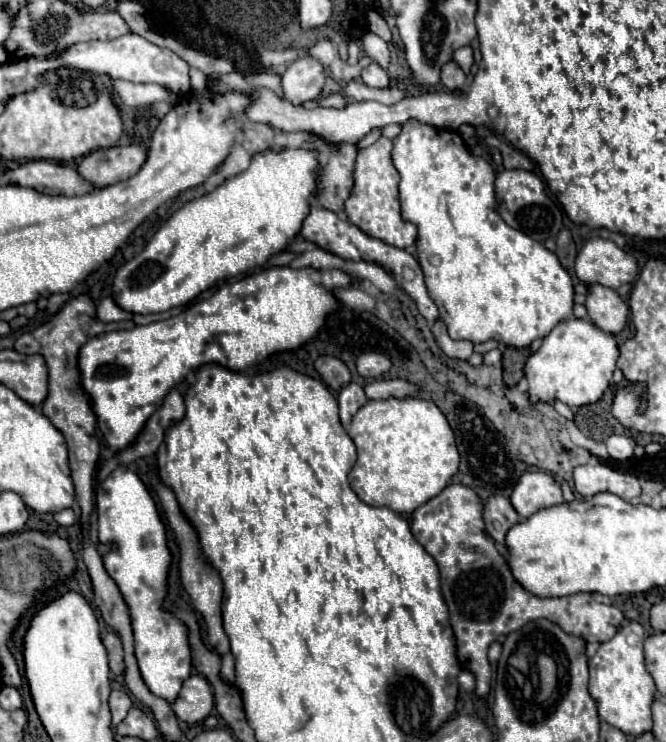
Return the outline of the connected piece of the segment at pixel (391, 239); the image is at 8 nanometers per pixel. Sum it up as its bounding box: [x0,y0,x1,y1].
[344,138,418,250]

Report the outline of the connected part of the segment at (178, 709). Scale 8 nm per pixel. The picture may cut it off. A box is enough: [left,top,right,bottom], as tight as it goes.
[172,676,214,724]

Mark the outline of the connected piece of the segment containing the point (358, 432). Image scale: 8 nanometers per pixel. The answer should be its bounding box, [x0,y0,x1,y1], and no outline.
[348,398,458,514]

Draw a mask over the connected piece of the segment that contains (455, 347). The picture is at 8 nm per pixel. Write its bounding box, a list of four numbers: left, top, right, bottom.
[432,320,474,360]

